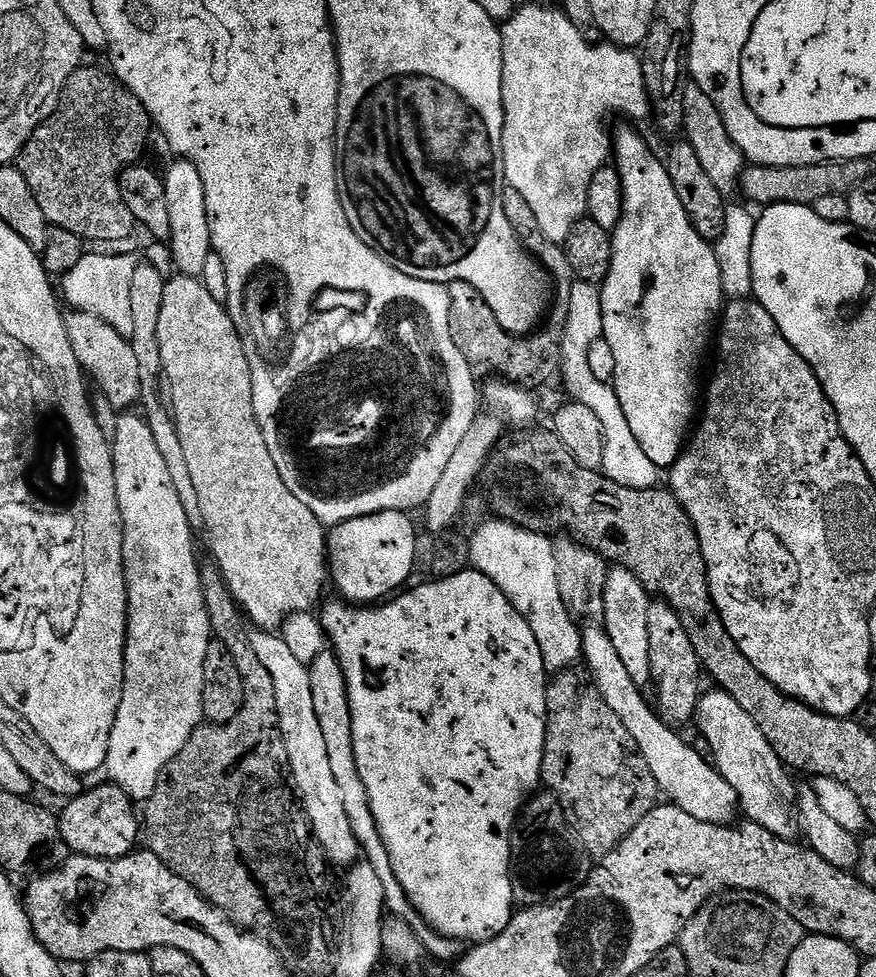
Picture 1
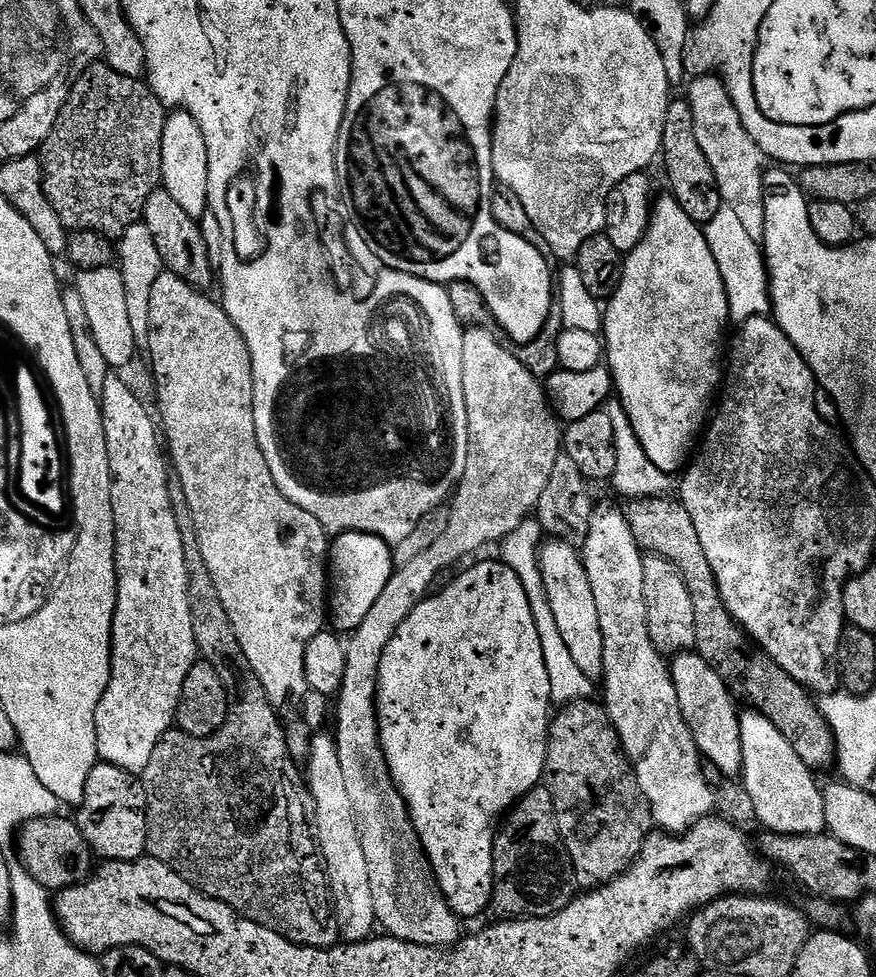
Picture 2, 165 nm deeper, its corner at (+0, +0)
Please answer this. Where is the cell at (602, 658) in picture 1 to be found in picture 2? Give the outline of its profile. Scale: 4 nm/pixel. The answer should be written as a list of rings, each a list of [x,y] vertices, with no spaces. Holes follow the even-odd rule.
[[[548,538],[540,546],[542,586],[550,598],[550,611],[558,621],[558,631],[570,649],[578,670],[594,682],[604,678],[604,647],[602,646],[602,622],[598,619],[598,606],[594,602],[594,590],[590,590],[590,578],[586,578],[583,555],[575,543]]]

